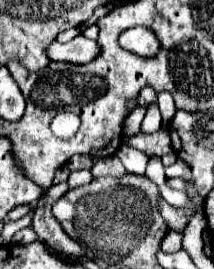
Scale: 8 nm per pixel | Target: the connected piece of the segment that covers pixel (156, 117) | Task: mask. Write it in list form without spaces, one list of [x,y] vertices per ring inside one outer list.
[[[150,105],[148,107],[148,113],[146,113],[146,117],[144,117],[144,121],[142,121],[142,133],[156,133],[158,129],[160,129],[160,123],[162,123],[162,119],[160,119],[160,111],[158,111],[158,107],[156,105]]]

